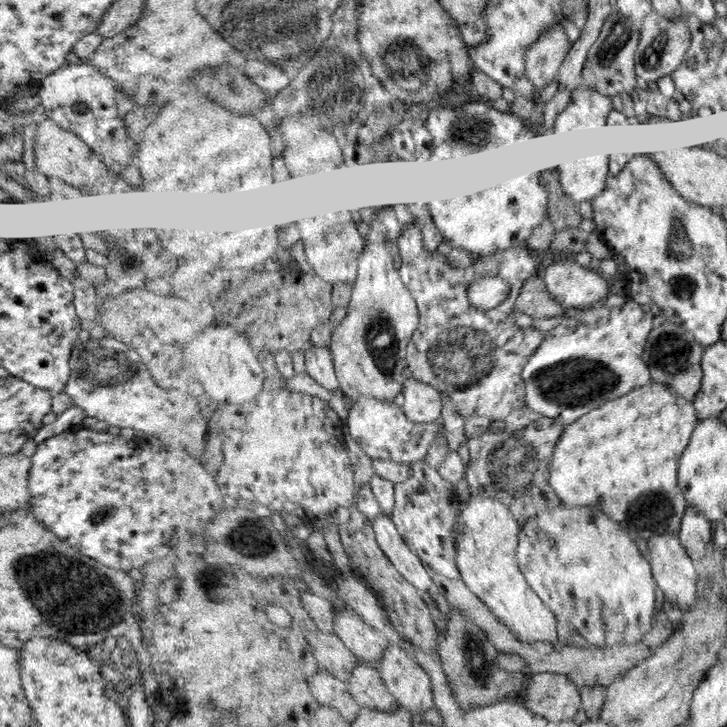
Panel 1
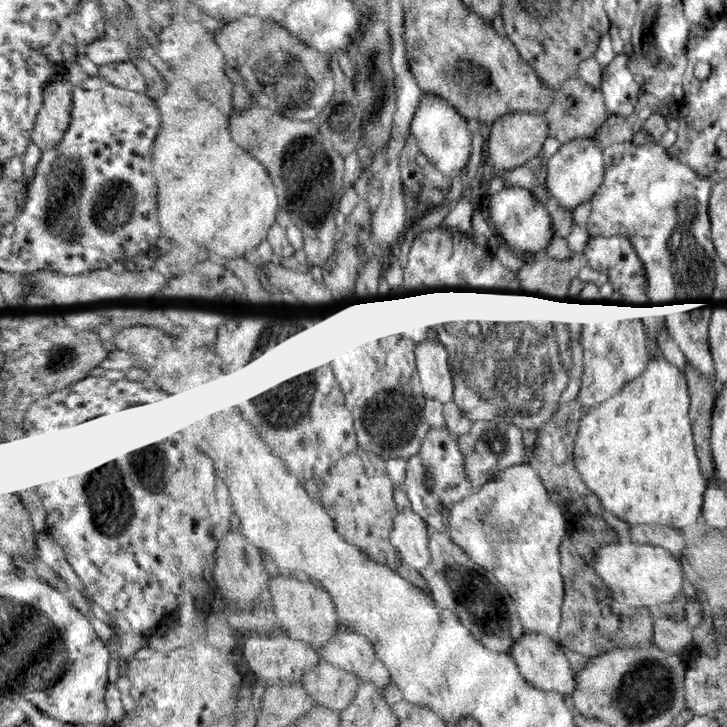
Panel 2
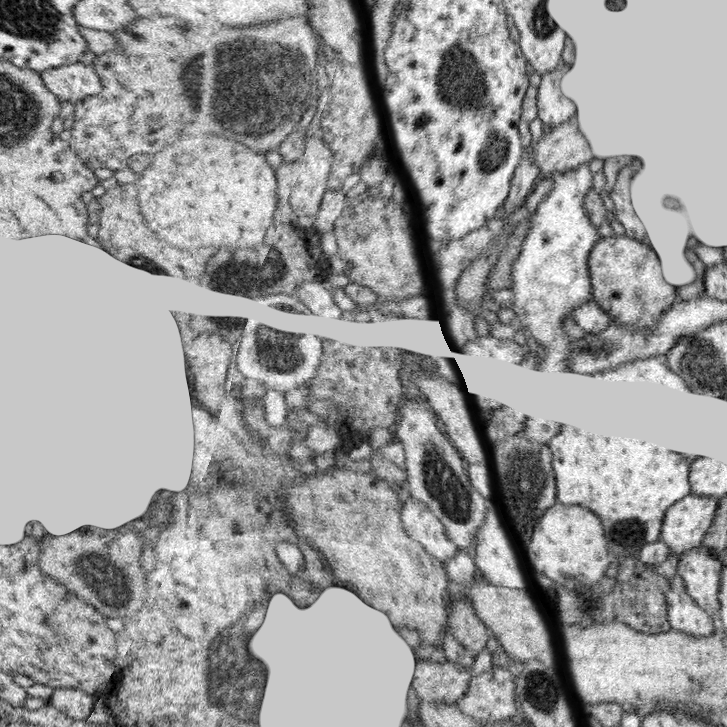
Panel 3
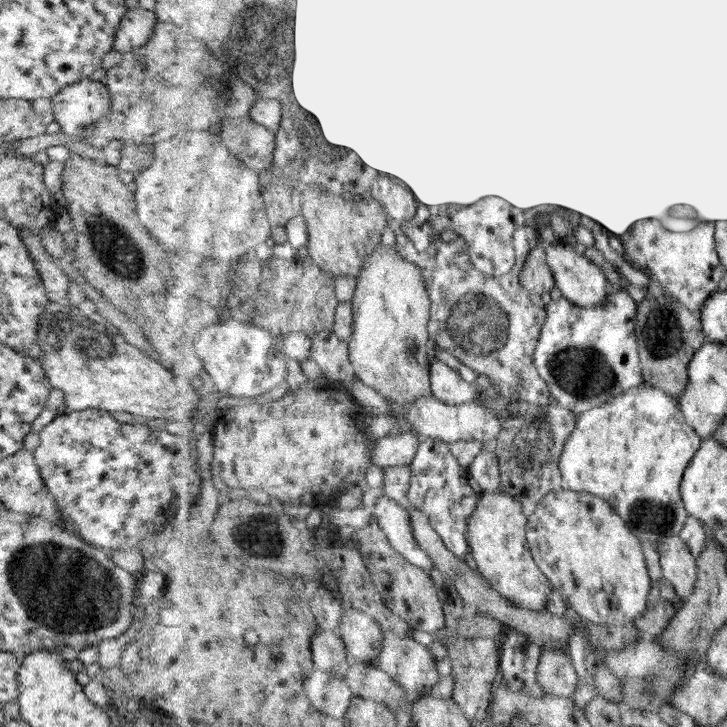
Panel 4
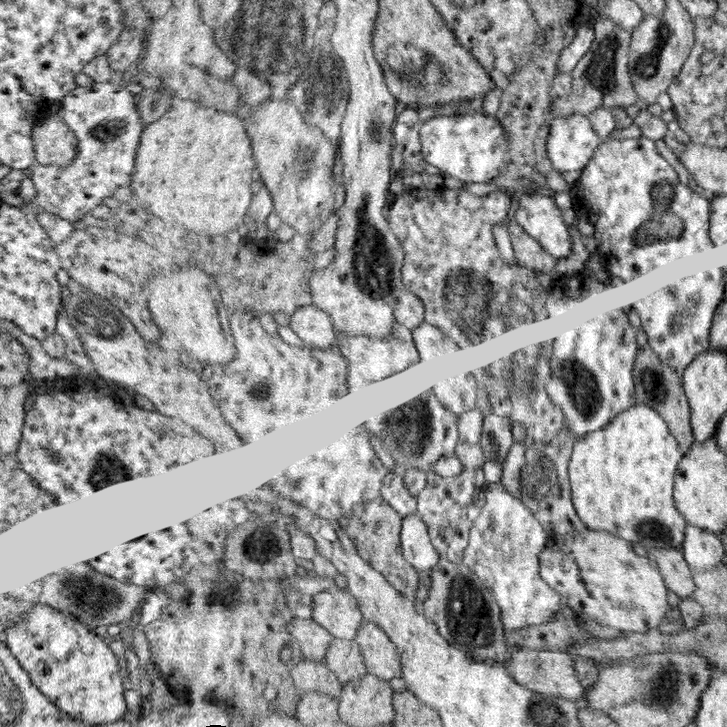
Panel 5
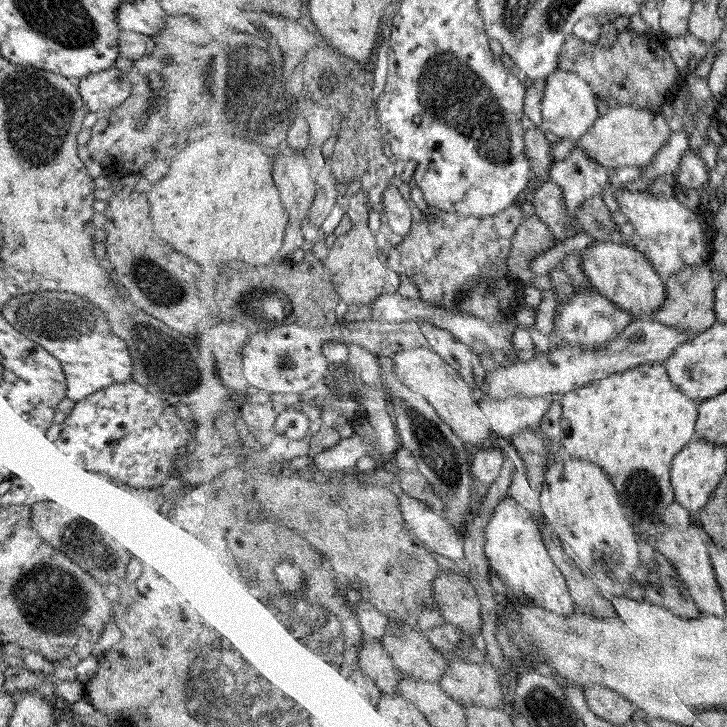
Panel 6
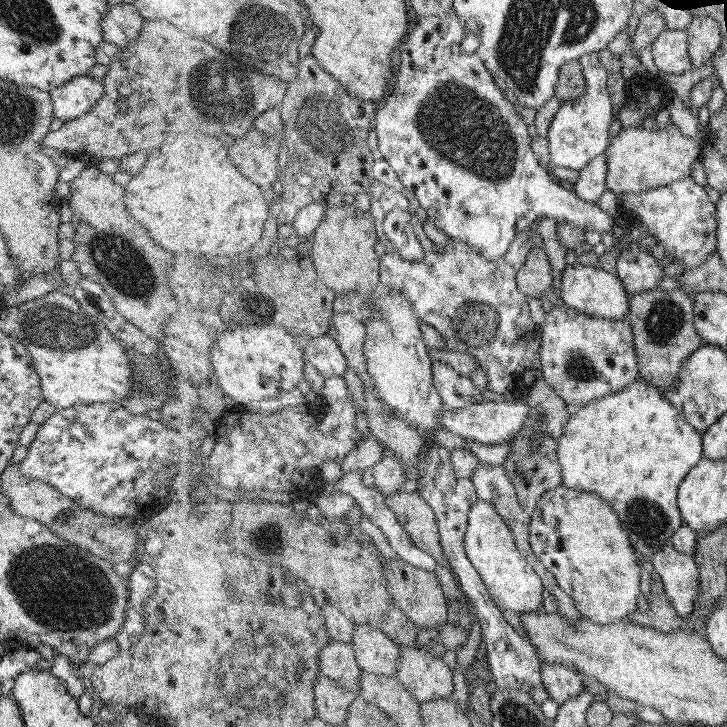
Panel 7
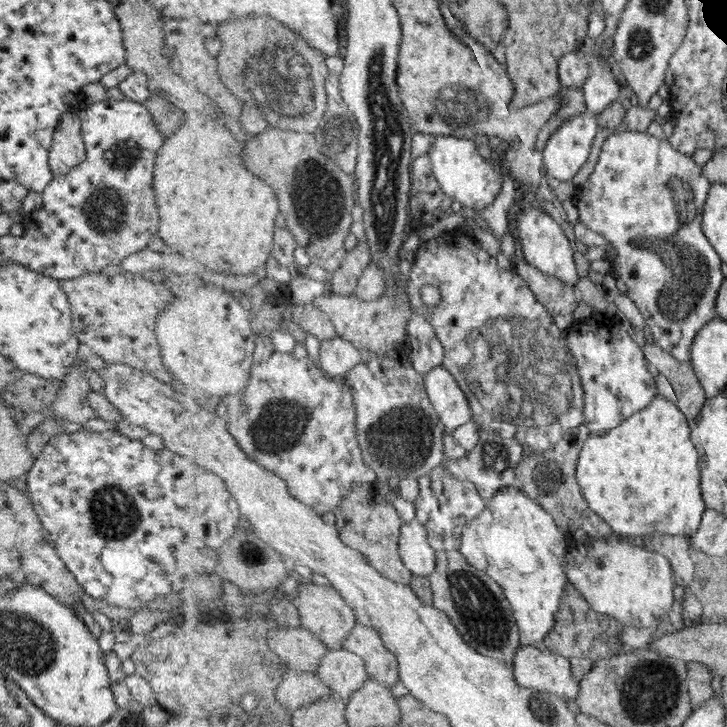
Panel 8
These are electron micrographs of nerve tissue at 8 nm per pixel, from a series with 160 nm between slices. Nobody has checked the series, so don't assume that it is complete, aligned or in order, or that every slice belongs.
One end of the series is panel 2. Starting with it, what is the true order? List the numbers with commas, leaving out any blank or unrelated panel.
2, 8, 5, 1, 4, 7, 6, 3

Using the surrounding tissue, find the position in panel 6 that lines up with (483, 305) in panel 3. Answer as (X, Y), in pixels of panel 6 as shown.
(498, 287)

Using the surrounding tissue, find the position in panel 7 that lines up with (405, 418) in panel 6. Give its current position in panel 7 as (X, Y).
(381, 430)

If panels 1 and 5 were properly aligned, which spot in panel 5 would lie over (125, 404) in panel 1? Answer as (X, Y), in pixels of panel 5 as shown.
(116, 356)

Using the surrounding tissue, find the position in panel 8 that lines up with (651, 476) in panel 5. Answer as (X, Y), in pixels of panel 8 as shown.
(668, 466)

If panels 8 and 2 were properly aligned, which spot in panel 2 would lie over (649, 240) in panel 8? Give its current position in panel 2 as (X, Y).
(659, 243)

